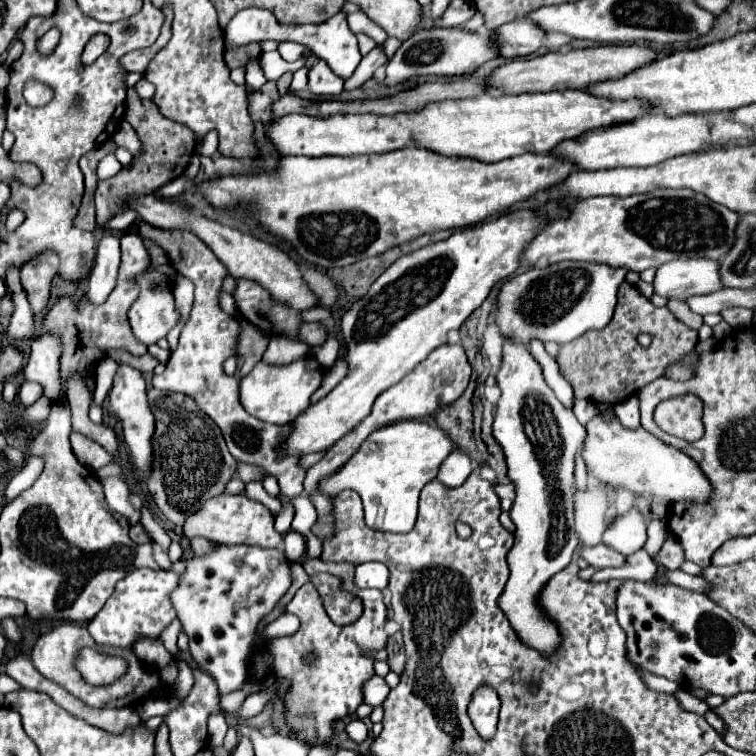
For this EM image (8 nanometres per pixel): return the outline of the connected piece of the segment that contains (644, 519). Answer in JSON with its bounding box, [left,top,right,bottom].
[603,502,667,556]

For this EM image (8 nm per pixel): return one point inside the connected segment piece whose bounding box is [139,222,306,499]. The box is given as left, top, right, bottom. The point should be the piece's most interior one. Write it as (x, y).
(195, 369)

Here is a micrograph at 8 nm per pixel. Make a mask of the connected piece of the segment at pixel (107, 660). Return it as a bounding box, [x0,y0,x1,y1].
[77,648,127,686]

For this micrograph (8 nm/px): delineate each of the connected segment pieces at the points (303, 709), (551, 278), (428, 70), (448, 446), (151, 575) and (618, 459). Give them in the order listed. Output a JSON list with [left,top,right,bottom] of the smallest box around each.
[[267,558,387,744],[495,262,625,346],[385,28,497,86],[319,420,457,534],[87,568,179,648],[581,414,711,502]]

